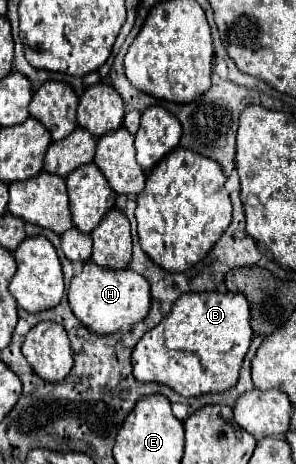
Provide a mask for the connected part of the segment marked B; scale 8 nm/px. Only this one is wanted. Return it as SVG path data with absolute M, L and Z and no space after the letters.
M188 292L180 296L170 314L136 344L132 352L132 374L138 382L158 382L186 398L224 392L238 382L250 342L250 306L242 294Z

